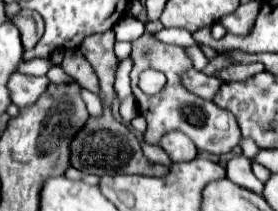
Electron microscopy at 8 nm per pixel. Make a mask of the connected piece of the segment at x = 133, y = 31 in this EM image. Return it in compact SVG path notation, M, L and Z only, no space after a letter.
M125 16L123 20L119 20L115 24L113 30L117 34L117 40L129 40L129 42L133 42L135 38L139 38L143 34L143 24L137 18Z

